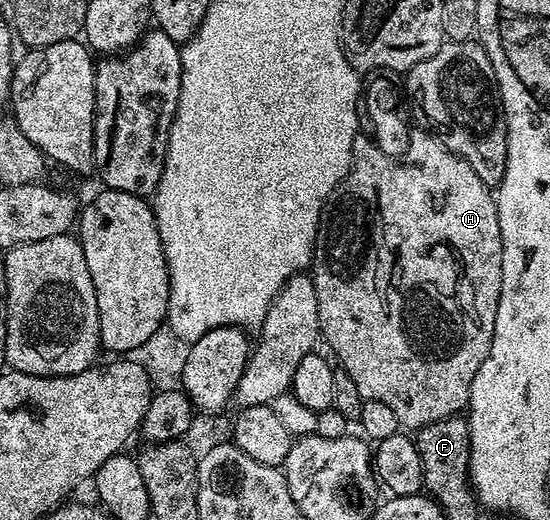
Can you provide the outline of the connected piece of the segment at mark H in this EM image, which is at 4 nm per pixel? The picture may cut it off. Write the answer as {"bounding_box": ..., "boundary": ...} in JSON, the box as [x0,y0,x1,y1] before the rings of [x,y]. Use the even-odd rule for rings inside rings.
{"bounding_box":[309,135,501,431],"boundary":[[[360,135],[353,139],[351,170],[343,176],[343,181],[327,198],[322,213],[319,214],[319,230],[315,236],[314,264],[309,276],[315,284],[317,311],[319,312],[319,332],[322,340],[327,340],[331,348],[330,356],[337,365],[349,373],[353,387],[363,396],[364,401],[380,401],[397,415],[400,426],[407,431],[418,431],[426,425],[462,414],[471,398],[471,384],[485,357],[489,355],[493,343],[494,320],[497,319],[497,303],[501,299],[501,223],[497,219],[495,193],[477,176],[477,171],[465,163],[453,151],[443,146],[438,136],[414,138],[409,155],[389,157],[381,151],[370,136]]]}

